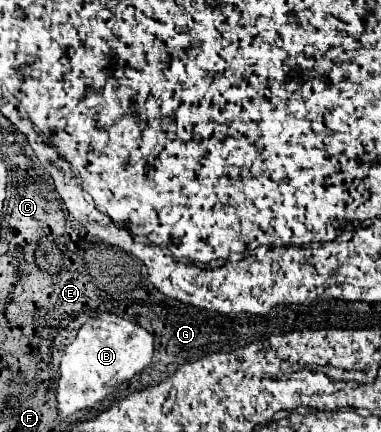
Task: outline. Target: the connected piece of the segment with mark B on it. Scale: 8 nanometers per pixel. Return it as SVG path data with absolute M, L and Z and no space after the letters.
M102 312L96 318L90 318L78 332L76 340L68 346L58 380L58 410L60 416L70 416L82 408L90 408L96 402L104 400L112 388L140 374L152 360L154 354L154 336L142 326Z

